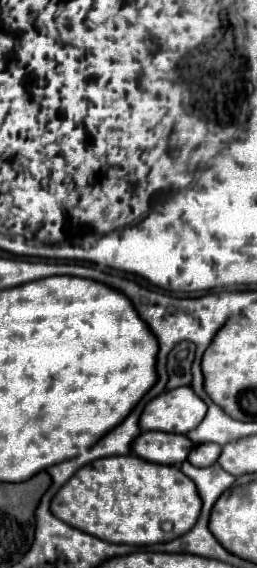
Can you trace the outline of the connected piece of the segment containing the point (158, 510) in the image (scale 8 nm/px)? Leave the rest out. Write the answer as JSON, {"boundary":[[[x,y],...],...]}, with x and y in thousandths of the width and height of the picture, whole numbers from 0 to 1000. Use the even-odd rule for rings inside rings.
{"boundary":[[[420,803],[420,806],[389,806],[366,810],[335,820],[319,820],[202,877],[195,898],[210,908],[226,908],[226,915],[335,937],[358,940],[374,947],[397,947],[412,954],[444,954],[444,958],[607,958],[607,954],[661,954],[708,940],[724,940],[724,933],[739,933],[739,926],[755,926],[755,919],[770,915],[786,884],[770,873],[770,863],[755,856],[755,849],[739,849],[739,842],[724,842],[693,820],[630,820],[630,817],[591,817],[568,810],[545,810],[537,803]],[[661,919],[669,933],[638,937],[630,923]]]}

